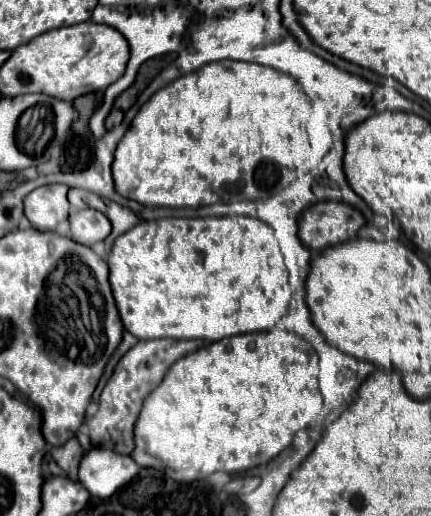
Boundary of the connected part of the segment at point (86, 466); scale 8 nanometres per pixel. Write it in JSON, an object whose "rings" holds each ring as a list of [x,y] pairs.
{"rings":[[[93,447],[81,457],[77,479],[93,497],[107,499],[119,487],[129,483],[129,479],[133,479],[137,471],[139,467],[133,463],[131,457]]]}

